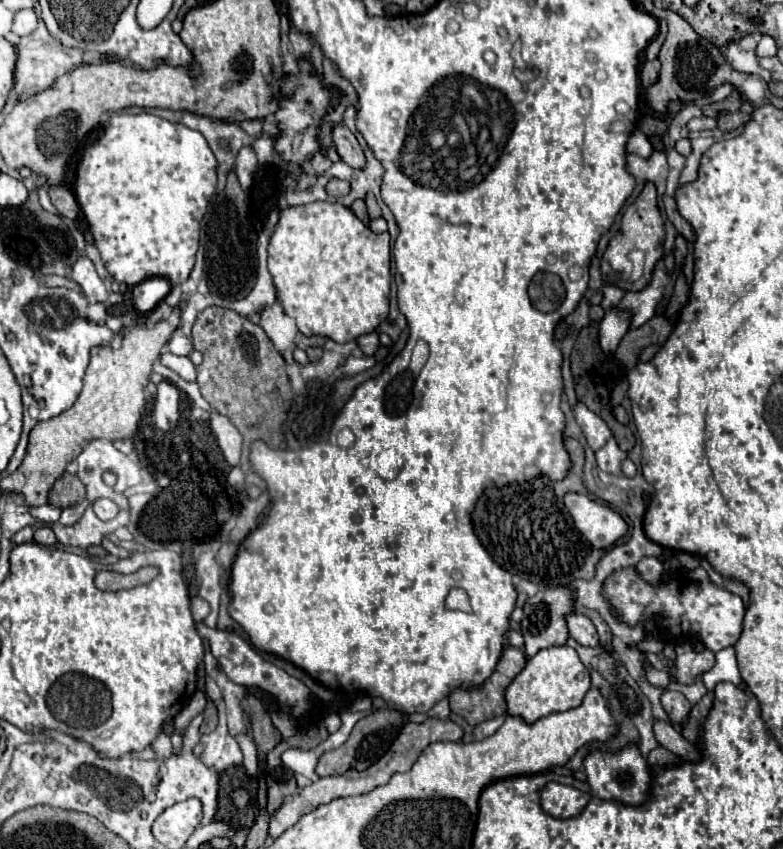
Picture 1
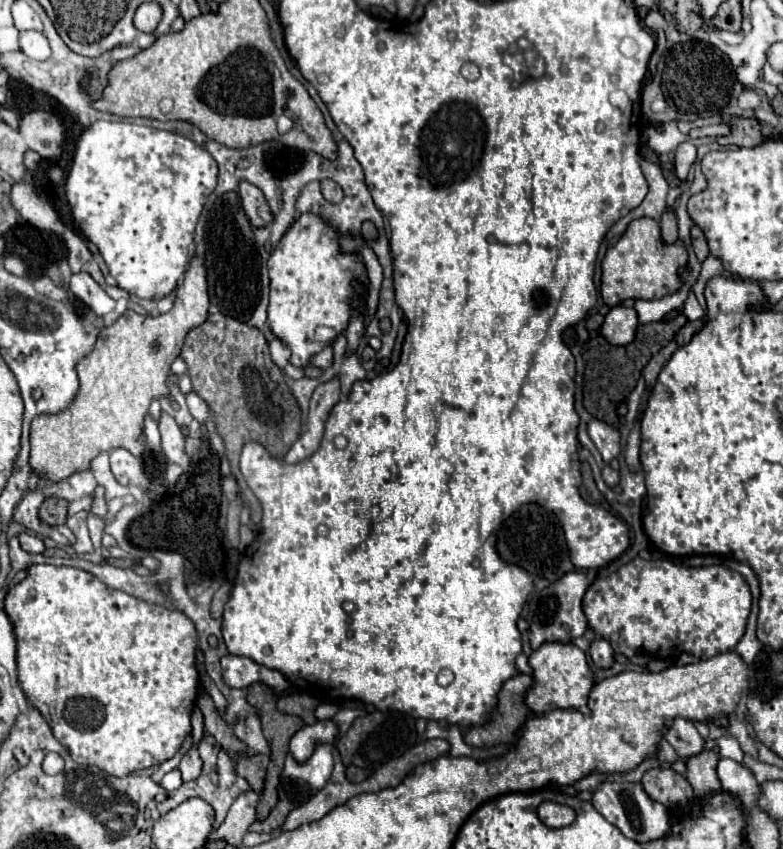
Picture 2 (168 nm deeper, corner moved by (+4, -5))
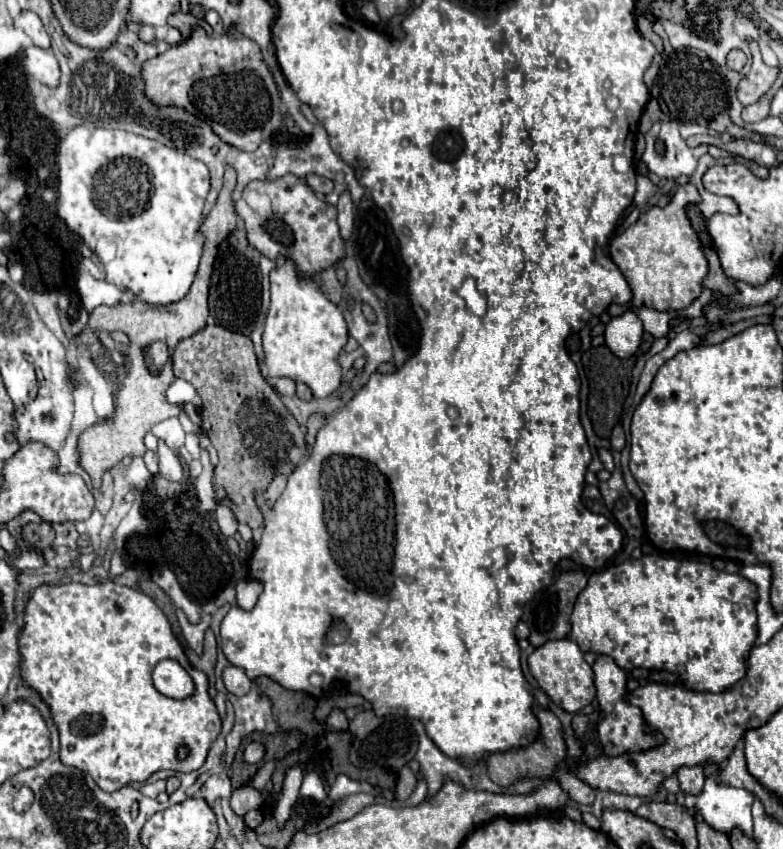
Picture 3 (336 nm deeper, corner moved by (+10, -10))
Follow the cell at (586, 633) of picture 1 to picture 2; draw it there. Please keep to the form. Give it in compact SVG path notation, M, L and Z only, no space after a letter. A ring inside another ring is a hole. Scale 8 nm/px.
M594 637L590 641L588 653L590 653L596 667L610 667L612 661L614 661L614 651L612 651L610 643L606 639L602 639L602 637Z

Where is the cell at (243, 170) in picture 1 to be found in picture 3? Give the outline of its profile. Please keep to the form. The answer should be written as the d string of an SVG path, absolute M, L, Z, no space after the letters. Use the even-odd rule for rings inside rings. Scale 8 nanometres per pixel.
M286 174L278 180L254 180L246 186L242 198L236 202L236 214L244 220L244 228L248 232L248 242L266 258L278 262L280 258L282 260L292 260L294 266L296 266L296 272L298 276L302 278L312 278L312 276L318 276L322 274L324 270L328 270L330 266L334 266L338 260L342 260L346 256L346 244L344 244L344 238L340 236L340 228L336 224L336 208L326 204L324 200L320 200L312 188L302 182L298 176L294 174ZM260 196L266 196L270 200L270 218L262 218L258 208L258 200Z

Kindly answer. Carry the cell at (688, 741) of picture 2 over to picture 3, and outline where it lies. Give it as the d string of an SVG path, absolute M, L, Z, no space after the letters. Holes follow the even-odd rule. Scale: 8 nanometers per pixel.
M694 766L694 768L680 768L678 770L678 782L680 782L680 790L682 794L694 794L698 796L702 792L704 786L704 774L702 774L702 766Z

